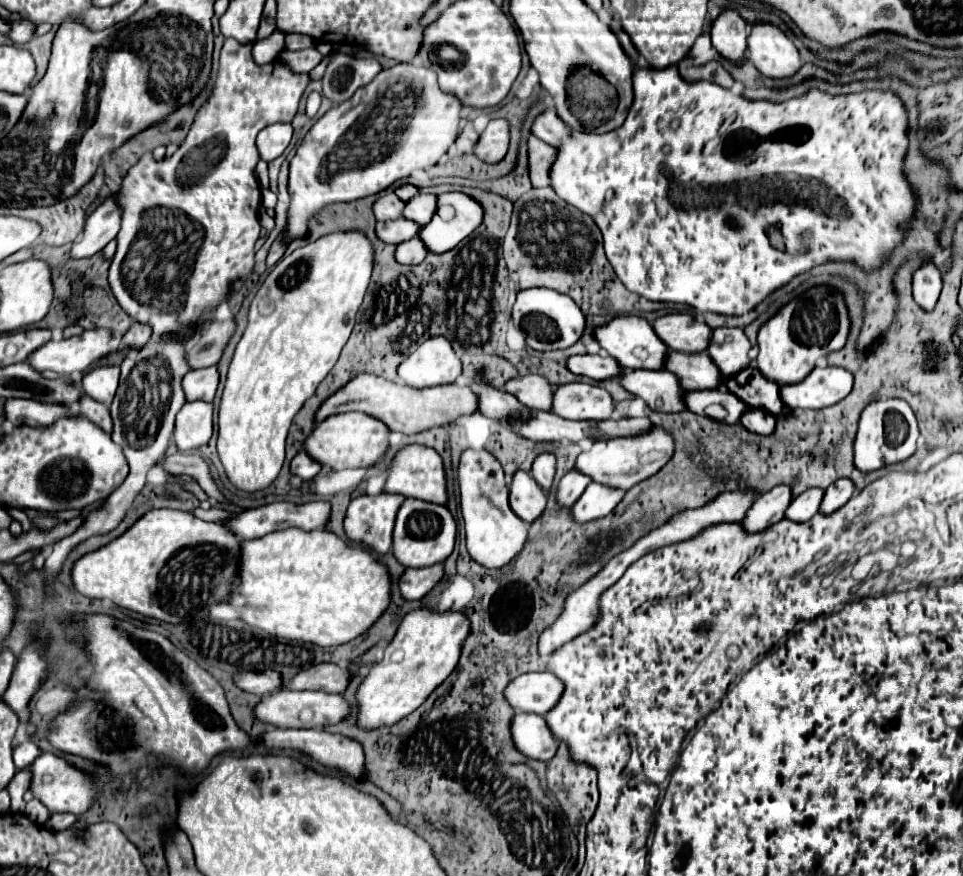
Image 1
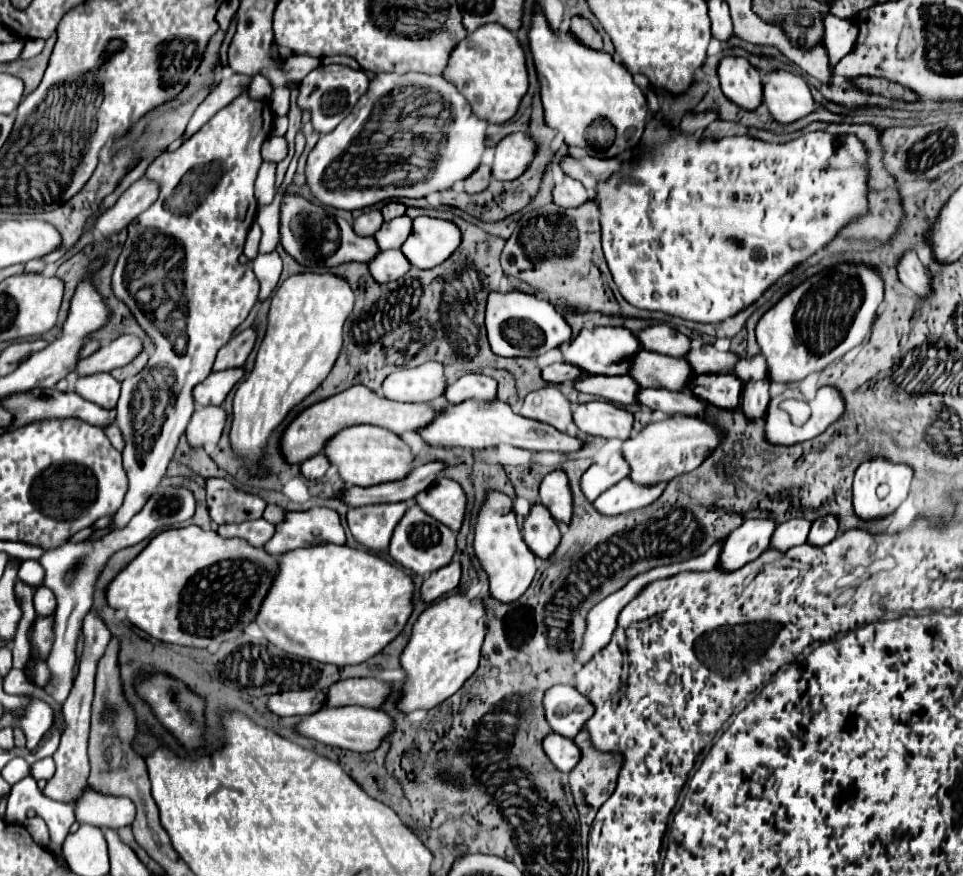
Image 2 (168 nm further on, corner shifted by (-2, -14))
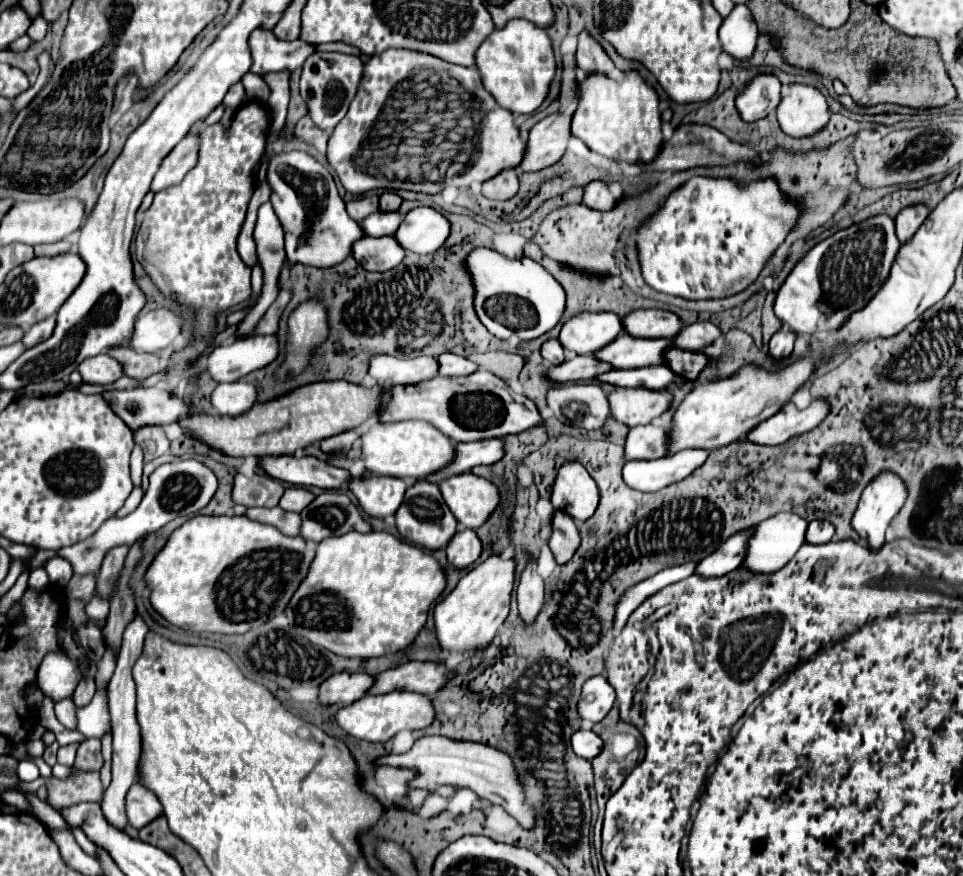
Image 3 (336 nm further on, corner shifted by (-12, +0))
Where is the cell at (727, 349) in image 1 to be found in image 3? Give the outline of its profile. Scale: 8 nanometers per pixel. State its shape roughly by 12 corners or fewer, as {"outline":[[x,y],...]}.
{"outline":[[714,323],[686,325],[672,341],[678,349],[700,351],[718,335]]}

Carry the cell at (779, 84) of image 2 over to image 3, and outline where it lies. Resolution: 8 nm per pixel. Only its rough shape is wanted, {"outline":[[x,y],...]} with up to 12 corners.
{"outline":[[790,85],[776,113],[796,139],[830,121],[826,99],[812,85]]}

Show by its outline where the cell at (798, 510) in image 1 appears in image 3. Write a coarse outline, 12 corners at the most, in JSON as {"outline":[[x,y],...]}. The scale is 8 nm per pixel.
{"outline":[[776,513],[754,525],[742,567],[782,569],[802,547],[808,521]]}

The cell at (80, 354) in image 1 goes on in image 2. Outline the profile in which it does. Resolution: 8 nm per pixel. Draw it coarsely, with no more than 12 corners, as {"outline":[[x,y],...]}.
{"outline":[[122,335],[94,355],[78,359],[76,377],[128,365],[140,351],[138,337]]}

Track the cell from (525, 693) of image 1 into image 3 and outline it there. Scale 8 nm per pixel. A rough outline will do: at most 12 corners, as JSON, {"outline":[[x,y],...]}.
{"outline":[[604,675],[582,687],[580,717],[604,719],[616,701]]}

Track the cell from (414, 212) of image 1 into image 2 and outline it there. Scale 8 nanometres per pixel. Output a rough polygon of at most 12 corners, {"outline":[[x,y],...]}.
{"outline":[[402,215],[376,231],[380,249],[400,249],[412,217]]}

